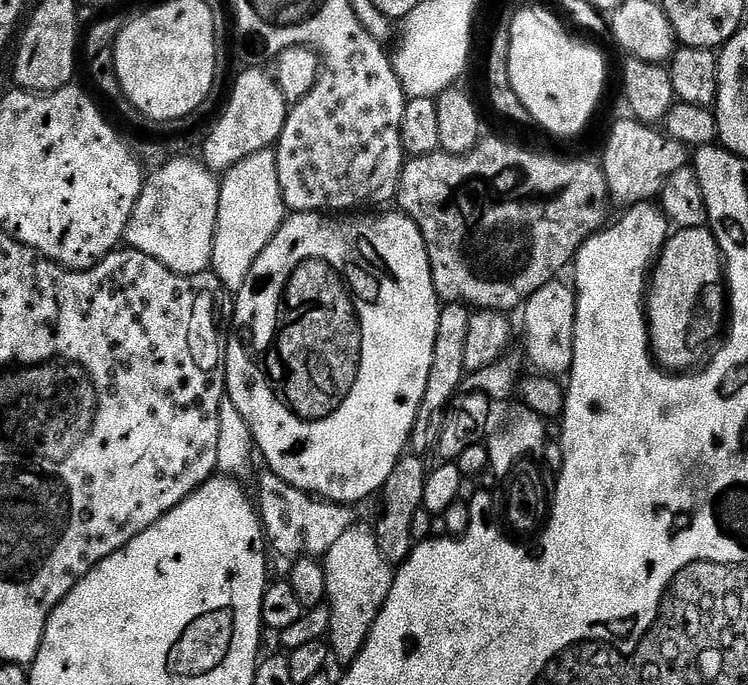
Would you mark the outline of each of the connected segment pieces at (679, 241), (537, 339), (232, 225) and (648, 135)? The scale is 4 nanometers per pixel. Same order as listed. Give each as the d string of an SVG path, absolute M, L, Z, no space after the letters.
M709 227L678 230L669 237L655 265L646 298L650 352L661 369L684 374L705 359L703 348L719 330L721 333L726 316L726 304L717 288L723 280L723 259Z
M554 279L542 286L522 306L524 316L524 338L526 354L542 374L554 378L564 377L571 371L573 364L574 322L576 321L577 300L575 289L561 279Z
M234 167L220 183L220 197L218 198L218 216L216 233L213 238L213 256L211 271L229 288L232 294L240 291L246 282L258 254L266 250L269 240L273 240L286 219L286 207L280 194L278 172L272 168L240 168Z
M635 119L620 120L612 128L608 141L604 144L604 180L608 184L608 191L613 201L621 200L624 204L640 204L643 200L654 201L661 195L665 184L676 170L682 170L690 160L689 149L683 144L673 143L667 135L654 132L651 127L637 122Z

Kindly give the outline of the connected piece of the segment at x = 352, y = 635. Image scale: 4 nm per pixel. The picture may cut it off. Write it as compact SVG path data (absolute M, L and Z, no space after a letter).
M359 522L353 523L343 532L323 557L322 563L327 599L330 601L330 641L338 655L352 660L363 648L382 606L387 602L395 571L393 565L381 556L375 529L370 524L368 526Z

